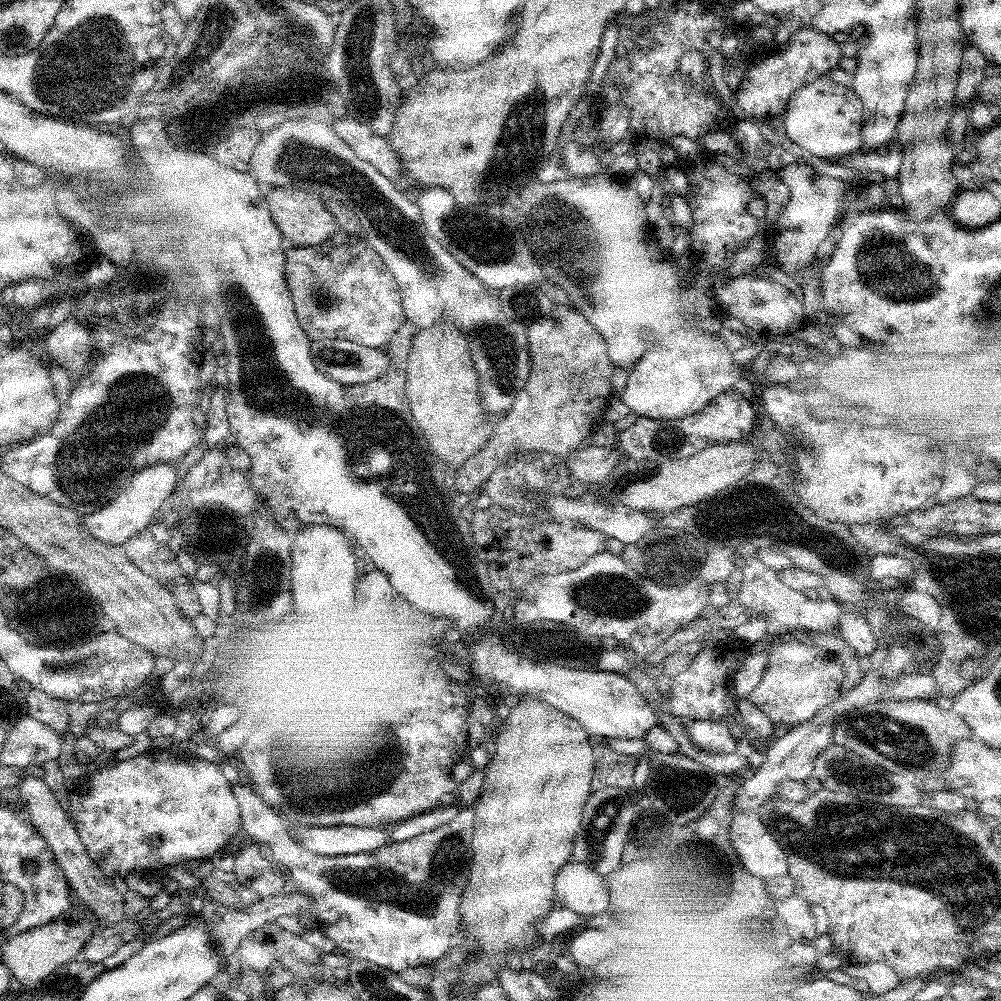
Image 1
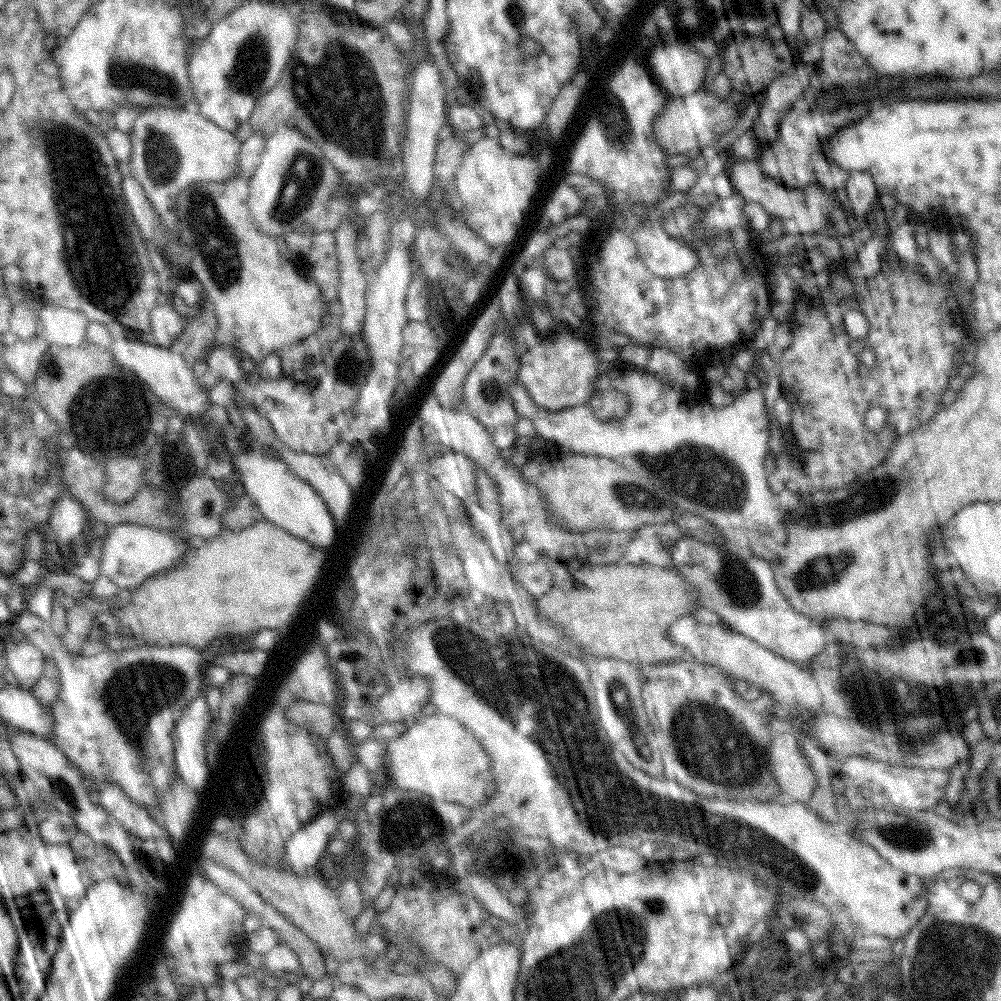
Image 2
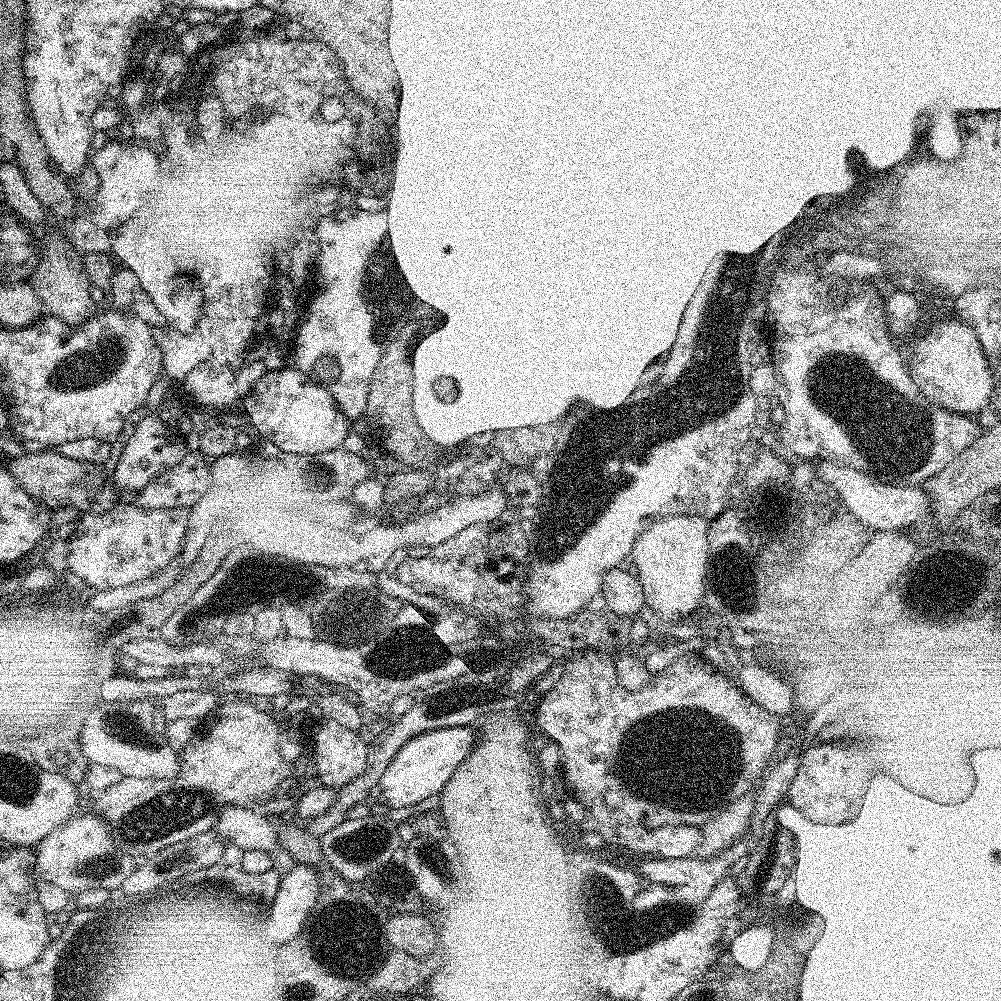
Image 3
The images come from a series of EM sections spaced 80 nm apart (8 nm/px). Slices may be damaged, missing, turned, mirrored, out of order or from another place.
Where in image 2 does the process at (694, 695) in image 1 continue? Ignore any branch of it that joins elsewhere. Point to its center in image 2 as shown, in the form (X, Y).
(308, 425)

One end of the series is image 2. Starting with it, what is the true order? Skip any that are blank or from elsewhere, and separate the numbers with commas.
2, 3, 1

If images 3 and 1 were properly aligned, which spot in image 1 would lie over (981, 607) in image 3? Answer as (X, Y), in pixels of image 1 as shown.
(20, 636)

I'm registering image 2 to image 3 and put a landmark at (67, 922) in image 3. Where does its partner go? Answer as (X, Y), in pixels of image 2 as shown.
(100, 125)

